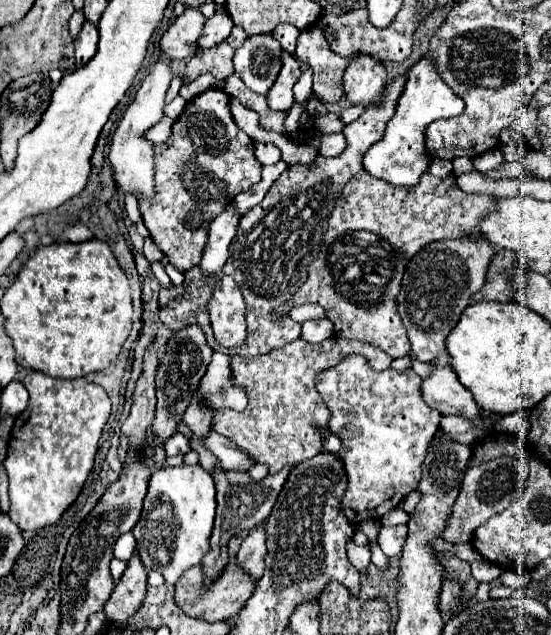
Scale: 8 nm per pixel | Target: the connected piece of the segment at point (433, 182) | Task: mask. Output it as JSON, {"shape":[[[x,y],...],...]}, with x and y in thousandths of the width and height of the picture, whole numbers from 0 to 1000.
{"shape":[[[668,271],[646,274],[639,287],[624,296],[617,318],[599,340],[599,356],[592,375],[584,381],[581,406],[566,413],[559,422],[559,441],[544,450],[544,460],[534,463],[530,482],[548,479],[577,479],[592,488],[592,501],[606,510],[606,529],[661,535],[675,545],[686,545],[711,564],[730,564],[740,557],[740,529],[730,513],[719,466],[726,463],[726,447],[733,438],[733,425],[740,409],[748,409],[766,387],[809,378],[809,375],[846,375],[868,353],[900,328],[907,318],[904,309],[893,306],[853,306],[828,293],[828,277],[817,274],[809,280],[791,280],[780,271],[770,274],[762,293],[748,293],[740,299],[726,299],[704,293],[704,287],[675,280]]]}

